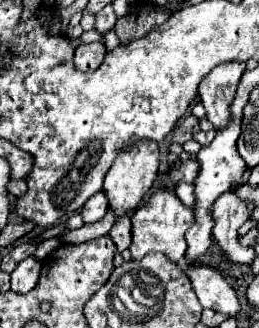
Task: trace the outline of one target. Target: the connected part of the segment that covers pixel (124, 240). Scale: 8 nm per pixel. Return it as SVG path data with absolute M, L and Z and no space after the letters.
M131 210L130 213L126 213L124 216L119 217L114 221L114 227L110 229L110 237L114 241L117 248L117 253L129 249L132 241L132 219L136 210Z

